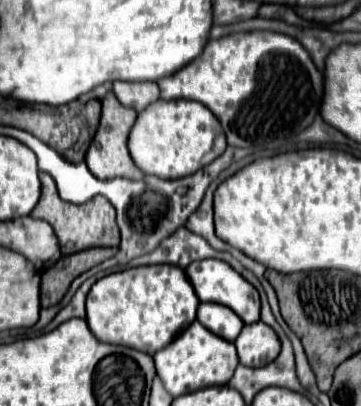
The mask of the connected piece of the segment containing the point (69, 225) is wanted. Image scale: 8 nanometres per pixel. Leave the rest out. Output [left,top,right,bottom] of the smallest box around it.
[30,172,120,254]

